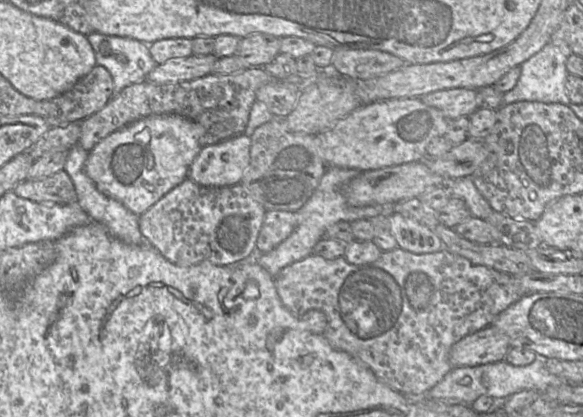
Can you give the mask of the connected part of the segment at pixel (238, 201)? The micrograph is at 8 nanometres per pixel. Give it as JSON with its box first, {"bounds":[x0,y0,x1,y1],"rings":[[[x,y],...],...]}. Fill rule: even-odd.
{"bounds":[139,178,266,266],"rings":[[[187,178],[139,216],[139,228],[145,242],[175,265],[209,262],[227,266],[257,254],[256,242],[266,212],[240,183],[205,187]]]}

